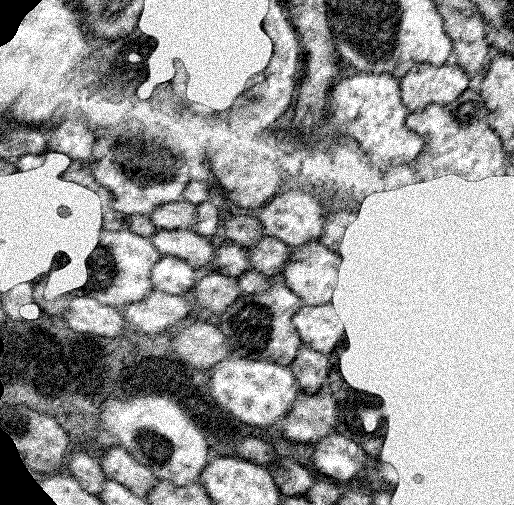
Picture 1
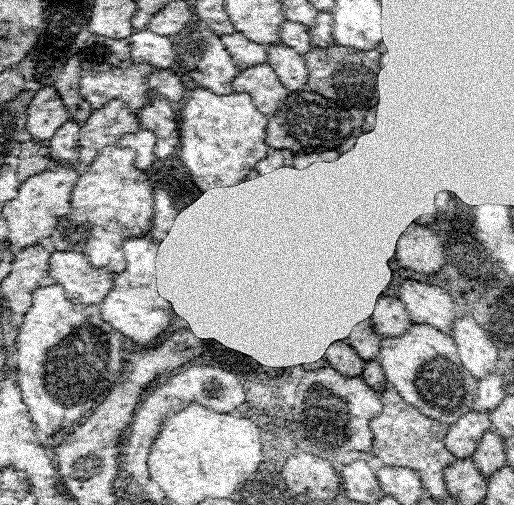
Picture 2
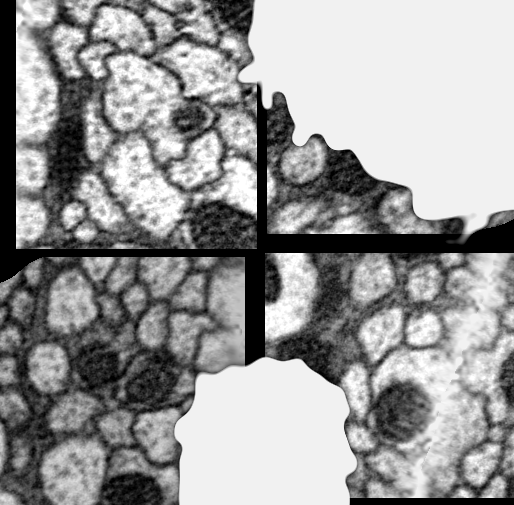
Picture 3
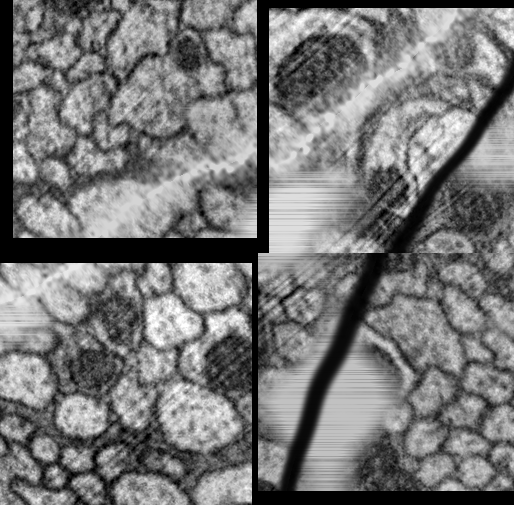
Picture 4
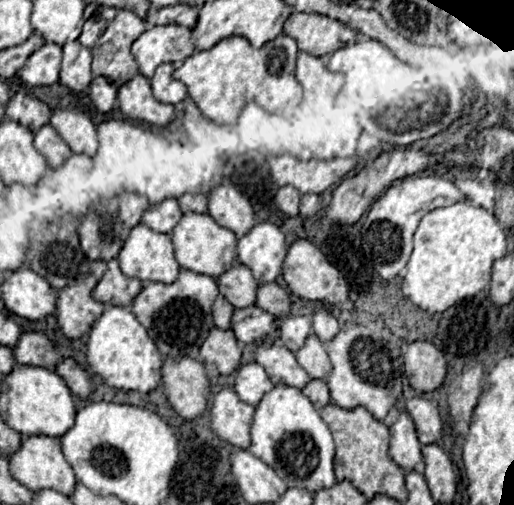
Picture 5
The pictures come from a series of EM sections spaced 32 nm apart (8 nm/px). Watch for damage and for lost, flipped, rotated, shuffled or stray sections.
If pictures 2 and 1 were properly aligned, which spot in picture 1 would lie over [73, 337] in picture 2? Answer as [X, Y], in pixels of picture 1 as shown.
[393, 38]

